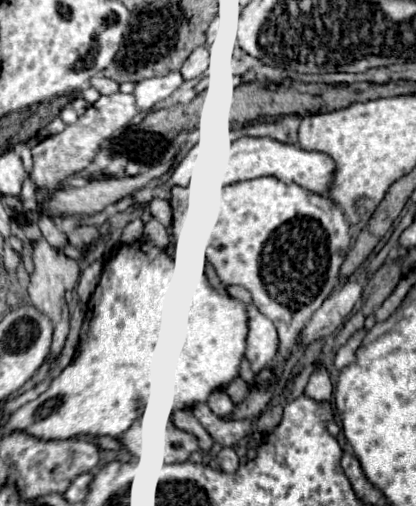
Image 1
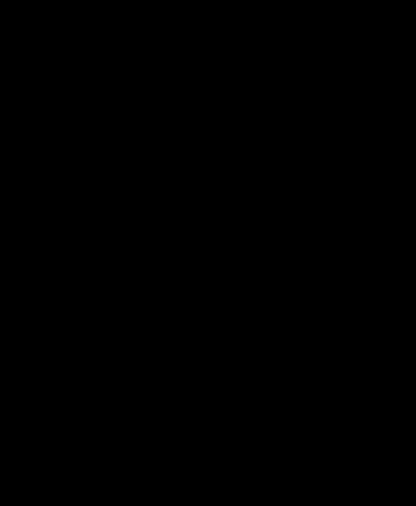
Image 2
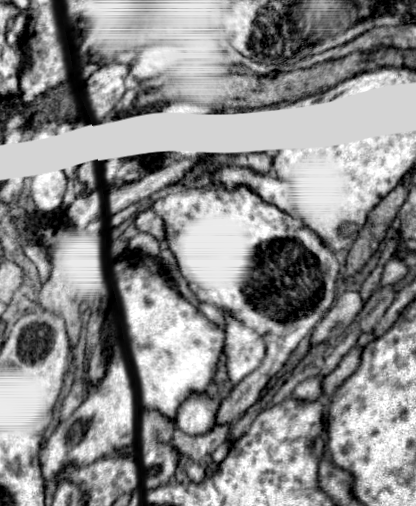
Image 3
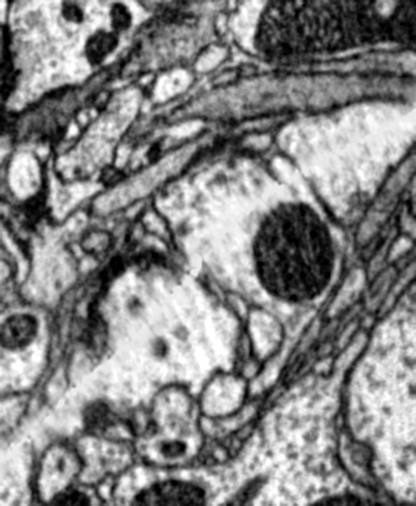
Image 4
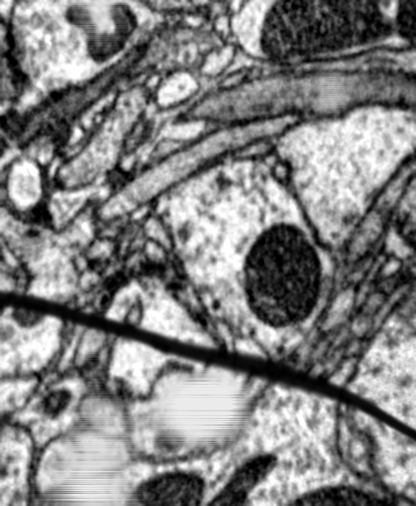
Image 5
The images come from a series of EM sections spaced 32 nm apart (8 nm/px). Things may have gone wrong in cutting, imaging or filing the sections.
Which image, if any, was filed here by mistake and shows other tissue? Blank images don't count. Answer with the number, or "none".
none

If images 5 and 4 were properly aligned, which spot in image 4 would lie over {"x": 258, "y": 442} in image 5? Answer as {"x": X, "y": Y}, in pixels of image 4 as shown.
{"x": 257, "y": 459}

